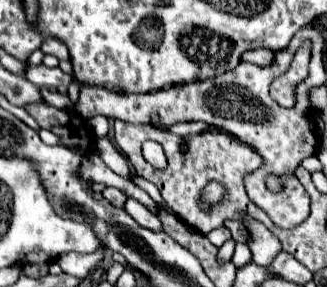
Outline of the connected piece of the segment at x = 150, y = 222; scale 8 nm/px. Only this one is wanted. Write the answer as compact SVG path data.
M127 199L127 201L125 201L125 209L127 209L127 213L129 213L139 225L143 225L143 227L147 227L147 229L161 229L159 219L157 219L145 205L141 205L139 201Z

